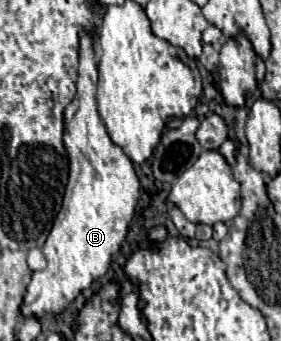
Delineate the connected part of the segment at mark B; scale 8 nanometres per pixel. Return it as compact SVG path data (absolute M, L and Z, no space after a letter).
M83 32L77 96L65 110L63 142L69 152L69 182L65 188L63 206L43 246L47 268L33 272L21 304L21 314L25 318L41 318L43 314L63 312L83 290L91 288L97 278L107 274L113 256L119 252L121 242L127 236L127 228L135 216L135 206L139 200L141 186L133 164L123 150L111 142L97 112L97 64L91 44L91 36Z

